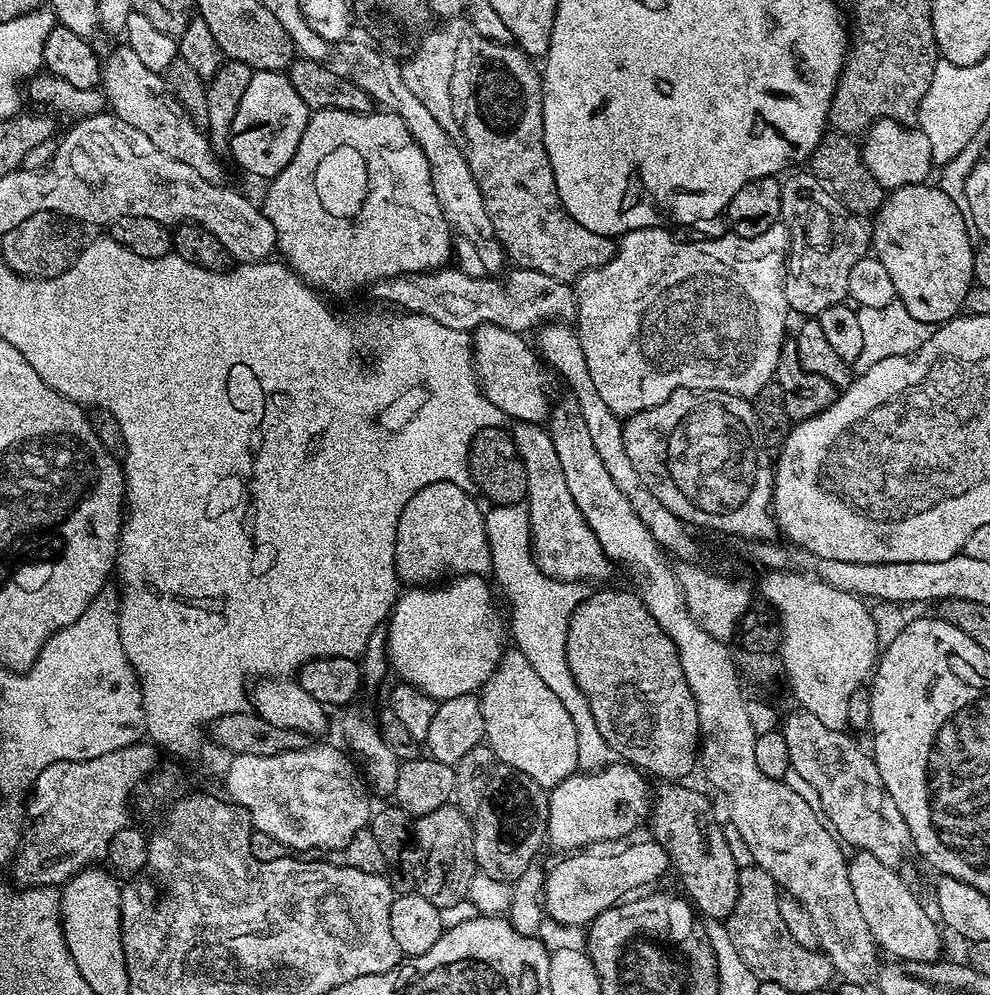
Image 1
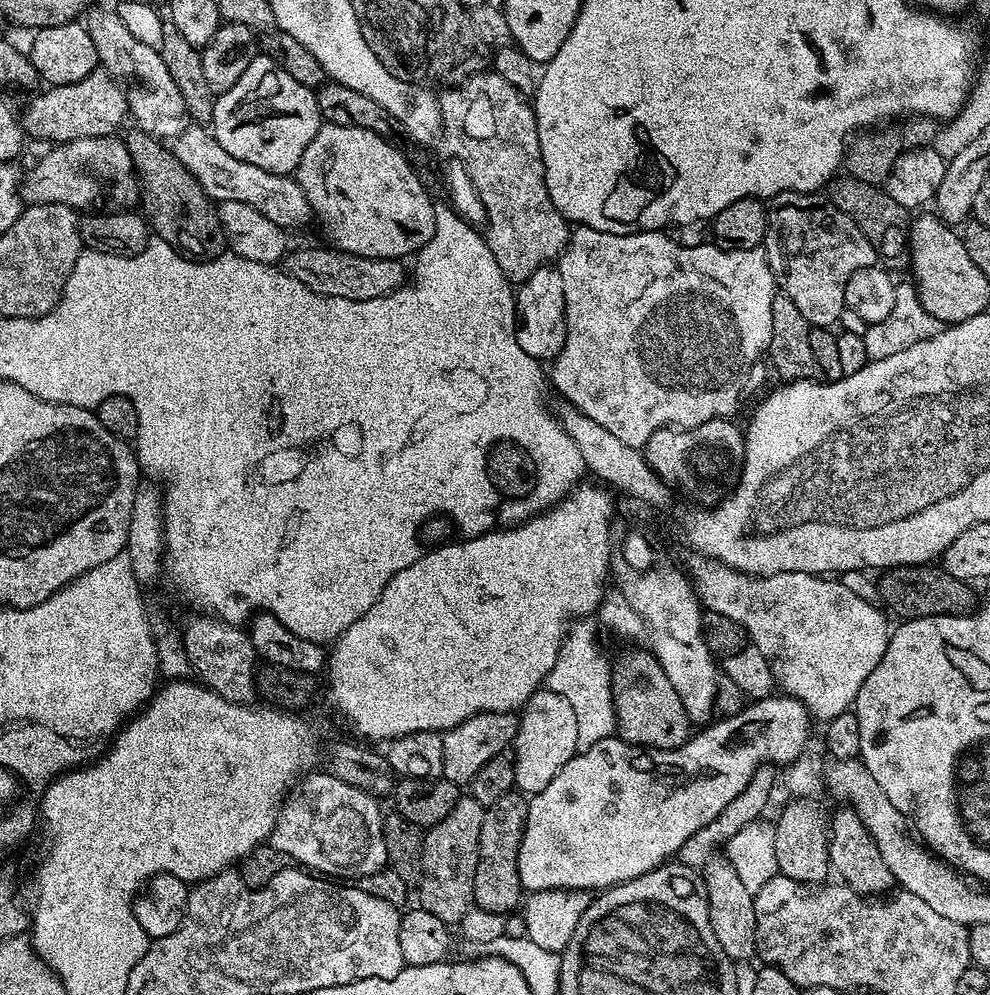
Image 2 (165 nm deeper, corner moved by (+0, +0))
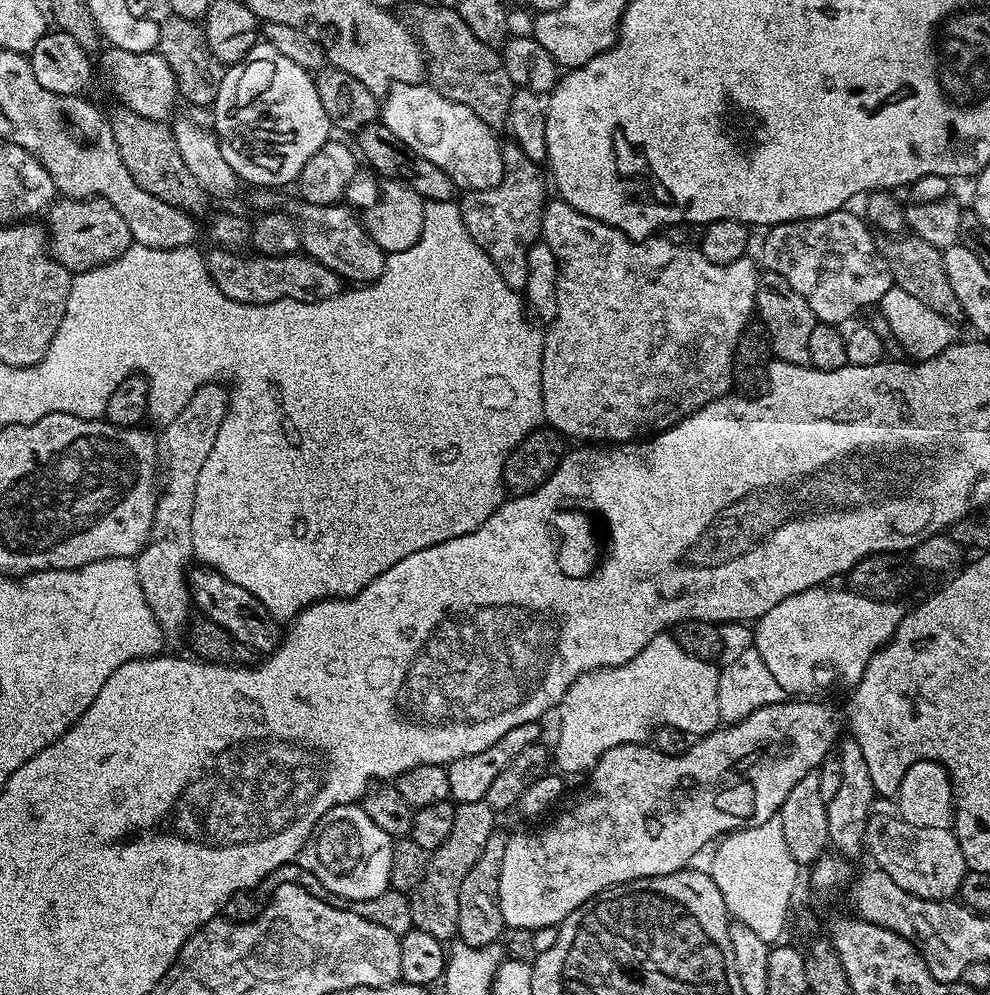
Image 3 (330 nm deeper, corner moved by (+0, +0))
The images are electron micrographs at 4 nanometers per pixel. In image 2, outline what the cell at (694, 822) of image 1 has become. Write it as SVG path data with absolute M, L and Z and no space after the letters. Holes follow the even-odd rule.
M717 854L704 863L703 891L708 898L710 926L714 930L714 938L726 950L726 954L734 962L748 962L757 955L756 951L756 915L754 914L753 892L742 886L742 878L738 878L738 870L729 862L727 855Z

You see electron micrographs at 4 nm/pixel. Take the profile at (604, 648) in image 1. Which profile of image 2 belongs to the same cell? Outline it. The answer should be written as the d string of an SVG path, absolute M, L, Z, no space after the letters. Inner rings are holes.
M651 651L632 652L612 664L612 701L616 711L616 732L627 744L634 744L637 748L677 748L685 744L689 738L690 721L686 714L686 706L682 706L678 690L670 686L666 670L662 670Z

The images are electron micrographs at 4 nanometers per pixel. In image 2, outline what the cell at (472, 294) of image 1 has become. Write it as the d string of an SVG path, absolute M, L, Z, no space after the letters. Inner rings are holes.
M331 246L300 248L297 252L289 251L286 256L288 275L298 278L298 282L302 282L302 286L306 286L320 296L350 298L351 300L382 298L405 287L406 268L404 272L402 265L400 260L379 260L378 258L355 256Z

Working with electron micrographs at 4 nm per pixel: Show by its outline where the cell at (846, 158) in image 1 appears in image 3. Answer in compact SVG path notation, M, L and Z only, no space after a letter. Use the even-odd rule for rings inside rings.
M911 234L877 235L876 247L883 254L888 269L892 271L893 285L906 290L911 297L918 298L923 305L930 307L937 314L944 315L950 321L960 322L965 319L958 298L954 298L950 278L946 278L944 254L941 249L930 246L930 242L922 242L922 238Z

